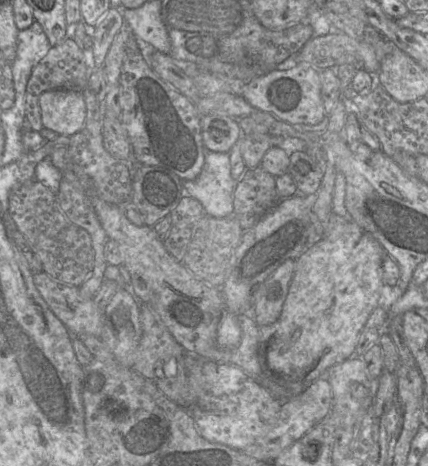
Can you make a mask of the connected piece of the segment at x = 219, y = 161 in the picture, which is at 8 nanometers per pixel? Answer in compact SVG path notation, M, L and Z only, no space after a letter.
M206 149L204 167L194 180L183 181L184 197L192 196L202 203L208 215L223 218L233 214L234 190L237 180L231 173L230 153L214 152Z

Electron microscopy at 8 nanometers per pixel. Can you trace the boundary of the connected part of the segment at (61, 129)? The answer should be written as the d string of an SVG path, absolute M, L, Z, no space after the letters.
M52 90L40 95L39 105L44 128L59 135L72 135L80 132L86 122L87 108L84 95L79 90Z

